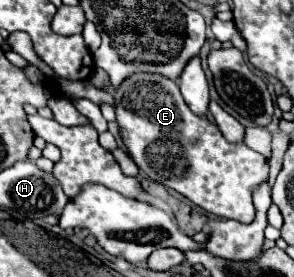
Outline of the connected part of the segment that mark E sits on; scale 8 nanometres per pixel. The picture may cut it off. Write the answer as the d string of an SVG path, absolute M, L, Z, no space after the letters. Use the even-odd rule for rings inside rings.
M135 73L115 89L113 99L121 139L127 147L127 153L149 179L181 193L183 197L187 197L189 201L193 201L195 205L217 217L235 219L241 223L251 223L255 219L251 187L269 177L269 165L261 153L249 149L245 143L229 143L209 117L199 117L191 113L191 109L181 97L179 85L167 77L151 73Z

